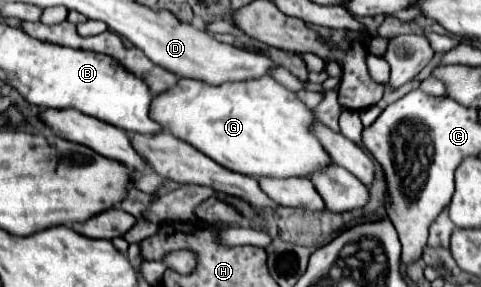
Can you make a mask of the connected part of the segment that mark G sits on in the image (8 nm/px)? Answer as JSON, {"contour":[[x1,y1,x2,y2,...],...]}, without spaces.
{"contour":[[272,77,218,87,196,79,180,79,176,89,156,95,152,115,168,133,196,145,196,149,216,163,242,175,308,179,332,165,328,151,314,135,314,123,318,123,316,113]]}

